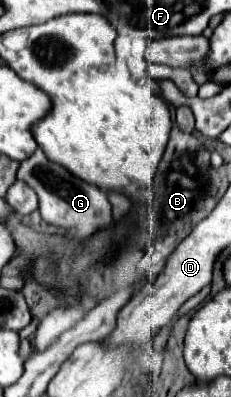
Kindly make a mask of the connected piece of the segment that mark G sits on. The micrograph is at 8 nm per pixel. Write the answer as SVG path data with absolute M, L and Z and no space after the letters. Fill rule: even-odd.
M42 149L34 151L32 157L28 157L20 163L20 171L16 173L16 179L22 179L24 183L28 183L28 187L32 187L36 191L38 201L40 201L38 211L46 223L76 229L74 235L78 239L88 237L98 227L106 227L112 223L112 205L108 201L106 191L72 175L62 165L50 161Z

